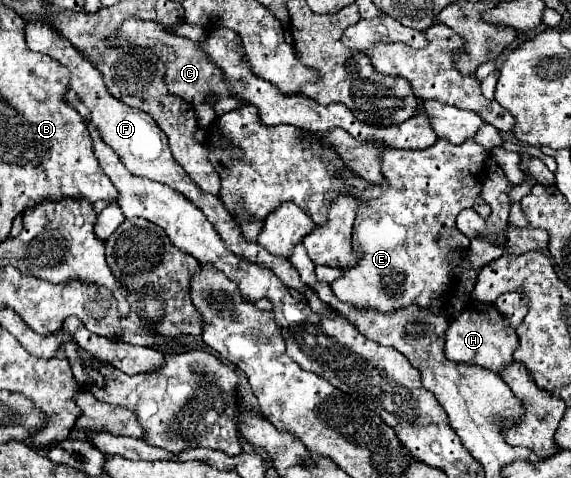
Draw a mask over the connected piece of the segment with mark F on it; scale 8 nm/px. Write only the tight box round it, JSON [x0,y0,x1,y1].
[25,21,329,313]

